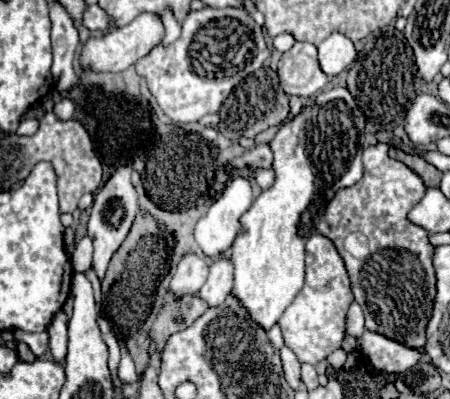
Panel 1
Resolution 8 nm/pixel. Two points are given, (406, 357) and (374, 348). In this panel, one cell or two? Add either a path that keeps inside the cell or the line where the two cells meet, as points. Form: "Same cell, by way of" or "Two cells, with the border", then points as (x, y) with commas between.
Same cell, by way of (376, 347)

